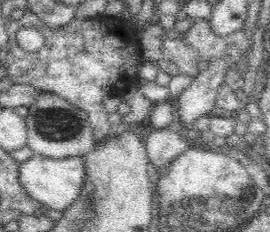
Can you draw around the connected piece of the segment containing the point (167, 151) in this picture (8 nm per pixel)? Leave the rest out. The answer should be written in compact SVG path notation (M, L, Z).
M174 126L154 129L154 131L149 131L147 135L145 147L148 158L160 172L160 177L166 173L168 164L172 163L176 157L180 157L192 144Z

